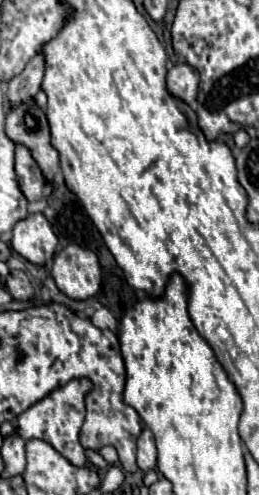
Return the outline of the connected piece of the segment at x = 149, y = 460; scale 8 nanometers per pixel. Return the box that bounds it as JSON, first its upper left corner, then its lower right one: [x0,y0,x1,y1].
[137,427,157,471]

